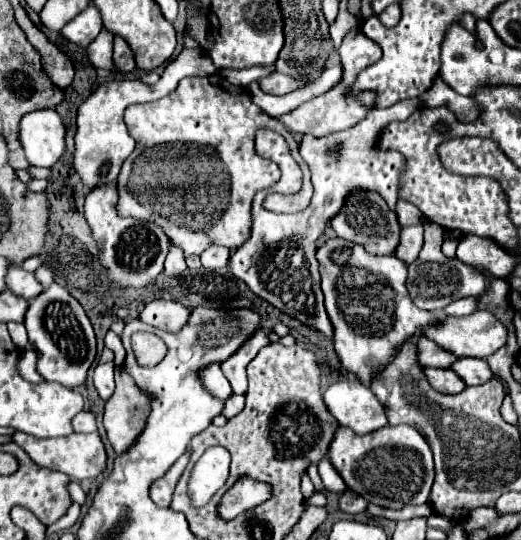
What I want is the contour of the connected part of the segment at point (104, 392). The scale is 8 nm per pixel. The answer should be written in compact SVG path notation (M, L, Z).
M113 362L97 364L95 370L93 370L93 384L95 384L95 388L97 388L97 392L99 392L99 396L103 400L109 400L111 394L113 394L113 388L115 388L113 370L115 370Z

